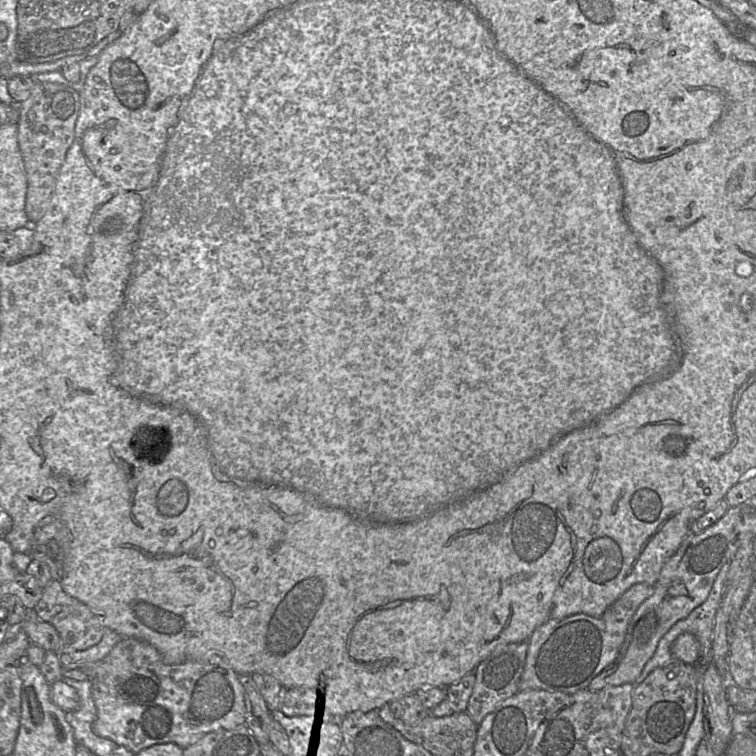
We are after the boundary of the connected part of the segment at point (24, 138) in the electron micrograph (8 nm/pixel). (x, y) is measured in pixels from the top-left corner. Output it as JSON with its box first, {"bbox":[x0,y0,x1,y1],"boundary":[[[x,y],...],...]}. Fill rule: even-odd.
{"bbox":[17,82,79,225],"boundary":[[[35,82],[29,98],[18,103],[17,137],[27,177],[25,212],[30,225],[37,223],[48,207],[60,168],[74,140],[79,108],[77,91],[48,82]]]}

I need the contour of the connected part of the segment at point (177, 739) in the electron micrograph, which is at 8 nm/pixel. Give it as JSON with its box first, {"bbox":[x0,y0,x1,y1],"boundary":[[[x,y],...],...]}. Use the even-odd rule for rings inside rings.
{"bbox":[91,637,245,754],"boundary":[[[123,637],[107,656],[97,662],[97,674],[91,684],[97,710],[93,732],[134,754],[164,743],[174,743],[184,749],[209,732],[228,731],[245,723],[243,686],[230,664],[218,654],[205,654],[198,660],[168,665],[152,645]]]}

